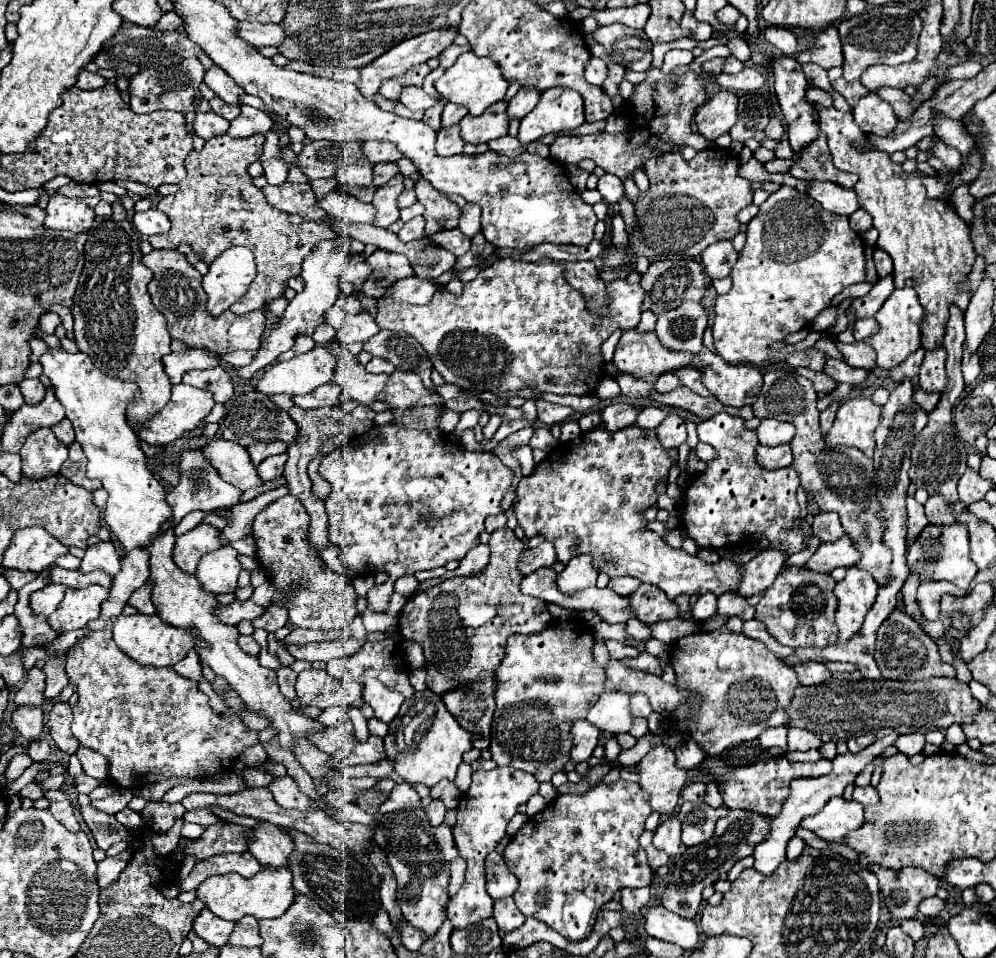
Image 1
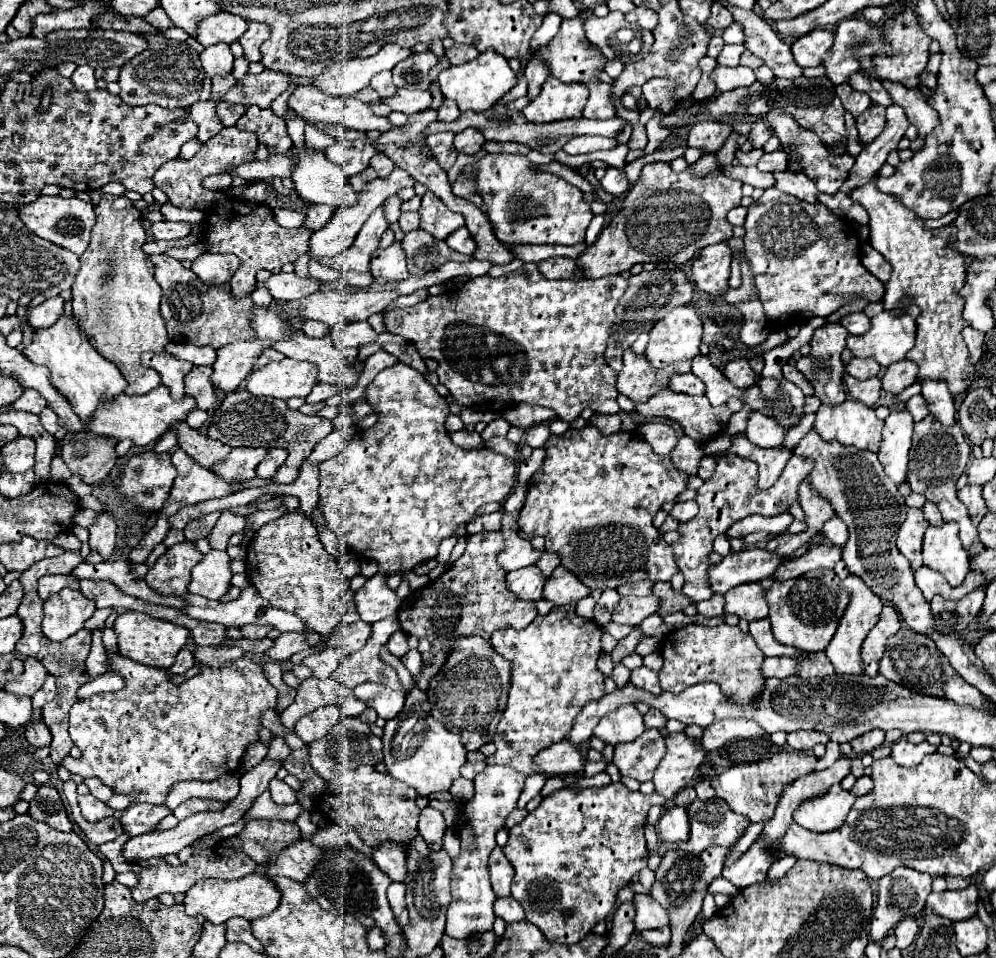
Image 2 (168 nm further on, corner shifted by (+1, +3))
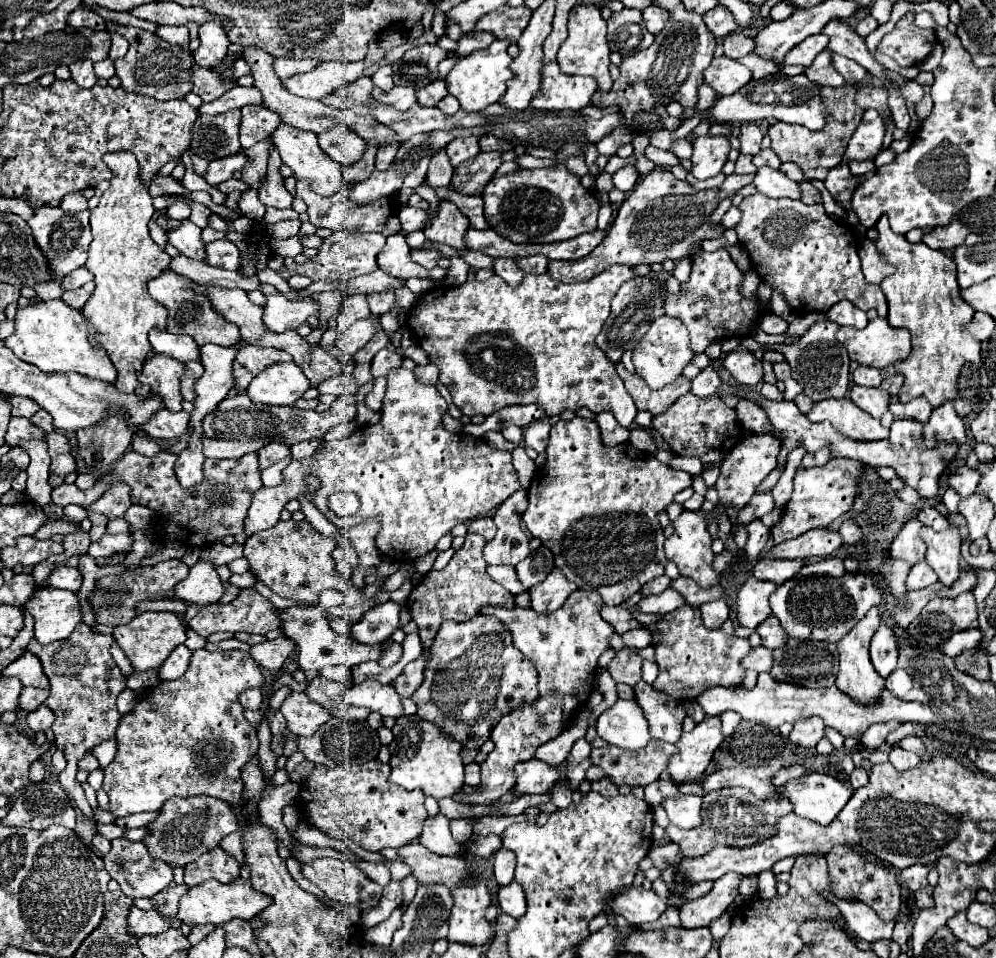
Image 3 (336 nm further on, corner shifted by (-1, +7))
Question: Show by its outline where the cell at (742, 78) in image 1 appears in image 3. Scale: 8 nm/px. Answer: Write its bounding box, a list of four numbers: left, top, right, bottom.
[703,57,751,95]

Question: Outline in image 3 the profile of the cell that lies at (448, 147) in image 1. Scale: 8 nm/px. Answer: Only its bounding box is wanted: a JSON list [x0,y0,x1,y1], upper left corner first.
[425,149,453,187]

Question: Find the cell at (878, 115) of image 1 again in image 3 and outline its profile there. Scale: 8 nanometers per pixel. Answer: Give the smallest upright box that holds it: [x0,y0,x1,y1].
[843,109,885,163]

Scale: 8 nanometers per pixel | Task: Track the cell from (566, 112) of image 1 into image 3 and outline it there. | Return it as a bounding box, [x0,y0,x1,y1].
[533,61,597,111]

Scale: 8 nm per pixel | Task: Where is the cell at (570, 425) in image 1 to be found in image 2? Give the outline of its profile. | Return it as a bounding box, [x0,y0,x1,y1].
[385,263,635,431]

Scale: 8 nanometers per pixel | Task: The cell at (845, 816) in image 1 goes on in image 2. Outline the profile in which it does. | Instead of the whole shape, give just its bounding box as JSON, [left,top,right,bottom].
[793,785,855,833]

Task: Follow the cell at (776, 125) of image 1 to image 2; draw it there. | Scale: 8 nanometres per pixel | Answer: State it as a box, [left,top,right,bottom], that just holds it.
[749,121,771,149]

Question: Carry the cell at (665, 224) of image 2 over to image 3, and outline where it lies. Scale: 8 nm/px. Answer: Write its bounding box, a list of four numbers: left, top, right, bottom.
[547,167,725,283]

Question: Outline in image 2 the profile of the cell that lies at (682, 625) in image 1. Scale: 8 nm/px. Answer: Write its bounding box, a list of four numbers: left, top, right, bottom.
[611,627,643,665]

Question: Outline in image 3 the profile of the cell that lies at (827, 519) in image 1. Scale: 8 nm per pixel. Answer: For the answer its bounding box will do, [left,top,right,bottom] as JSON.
[839,519,861,545]

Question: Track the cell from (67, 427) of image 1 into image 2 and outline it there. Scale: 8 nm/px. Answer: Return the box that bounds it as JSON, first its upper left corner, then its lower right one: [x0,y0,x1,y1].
[39,407,59,433]

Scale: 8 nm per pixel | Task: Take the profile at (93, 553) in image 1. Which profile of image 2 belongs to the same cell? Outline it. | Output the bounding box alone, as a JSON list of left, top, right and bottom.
[87,513,117,559]

